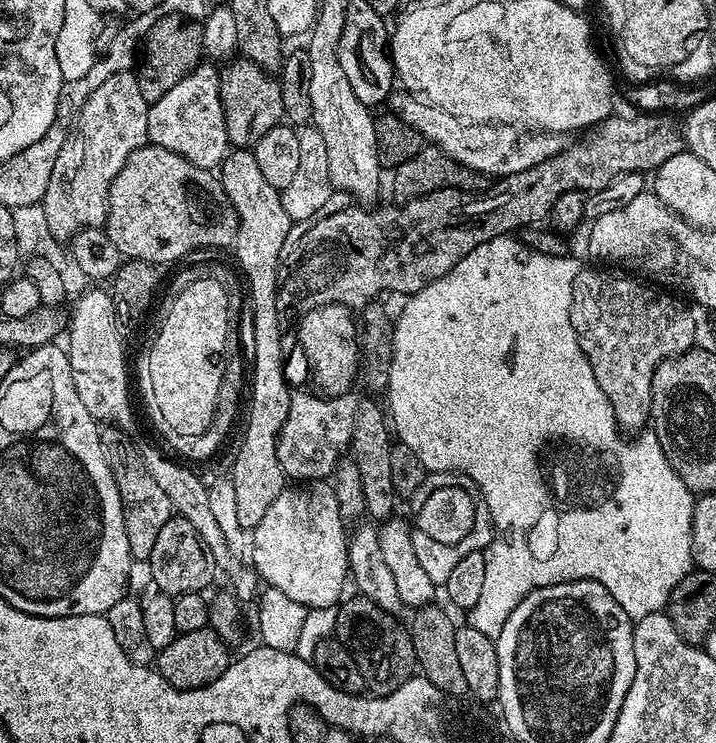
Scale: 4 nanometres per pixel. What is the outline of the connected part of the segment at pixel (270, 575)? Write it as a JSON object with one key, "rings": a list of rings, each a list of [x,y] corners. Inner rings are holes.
{"rings":[[[316,482],[305,488],[308,488],[305,492],[291,492],[291,490],[281,492],[280,497],[270,506],[270,510],[262,514],[262,522],[258,522],[258,526],[251,529],[250,548],[252,544],[253,560],[251,563],[255,567],[257,576],[267,587],[277,588],[307,609],[339,605],[345,595],[344,583],[347,585],[350,580],[349,533],[344,532],[346,521],[340,514],[335,491],[327,483]]]}

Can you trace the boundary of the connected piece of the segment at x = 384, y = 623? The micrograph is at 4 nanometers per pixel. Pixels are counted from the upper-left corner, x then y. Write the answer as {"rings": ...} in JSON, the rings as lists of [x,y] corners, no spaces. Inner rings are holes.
{"rings":[[[352,596],[339,605],[335,637],[356,662],[365,689],[374,697],[391,695],[413,676],[417,667],[411,633],[395,624],[397,617],[393,613],[382,610],[365,596]]]}

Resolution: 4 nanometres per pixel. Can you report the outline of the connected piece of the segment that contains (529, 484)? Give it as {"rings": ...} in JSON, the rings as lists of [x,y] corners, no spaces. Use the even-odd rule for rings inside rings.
{"rings":[[[515,235],[499,236],[470,250],[470,254],[462,258],[462,262],[455,264],[442,278],[430,282],[430,286],[411,293],[405,299],[408,301],[405,302],[400,317],[395,317],[394,320],[386,412],[390,417],[395,439],[418,454],[418,462],[422,462],[425,473],[458,472],[471,478],[478,486],[488,509],[496,510],[500,514],[500,522],[504,522],[506,526],[508,536],[504,548],[496,548],[492,572],[487,574],[486,582],[482,585],[478,606],[467,613],[467,623],[471,628],[493,638],[502,634],[502,626],[506,626],[506,618],[514,614],[514,606],[518,606],[518,602],[526,598],[526,594],[539,588],[571,580],[593,580],[606,586],[614,602],[618,602],[618,606],[622,606],[622,610],[626,610],[628,617],[635,622],[655,612],[664,612],[674,586],[678,586],[678,582],[682,582],[682,578],[686,578],[686,574],[694,568],[694,493],[688,489],[686,482],[682,482],[682,478],[678,478],[678,474],[674,474],[674,466],[670,466],[655,432],[644,430],[633,435],[632,444],[623,440],[625,437],[614,418],[612,403],[606,398],[606,394],[602,394],[602,386],[598,386],[598,378],[594,376],[590,362],[584,357],[580,339],[572,325],[573,282],[581,270],[581,265],[572,256],[548,257],[528,248]]]}

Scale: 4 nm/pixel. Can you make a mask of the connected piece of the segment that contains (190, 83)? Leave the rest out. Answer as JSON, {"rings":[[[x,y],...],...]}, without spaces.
{"rings":[[[201,62],[197,64],[195,70],[186,74],[186,78],[182,78],[182,82],[178,82],[178,86],[166,90],[166,94],[162,94],[162,98],[149,103],[148,139],[151,143],[162,146],[166,150],[174,150],[174,154],[182,154],[182,158],[194,162],[194,166],[212,170],[224,161],[224,157],[230,151],[230,145],[220,97],[220,68],[215,63]]]}

